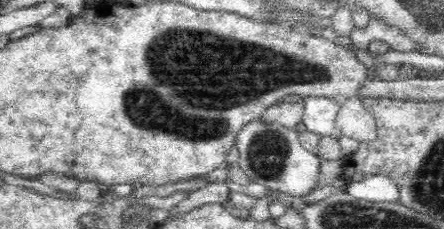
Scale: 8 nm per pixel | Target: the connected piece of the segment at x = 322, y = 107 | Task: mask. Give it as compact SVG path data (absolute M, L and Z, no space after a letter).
M306 97L303 99L302 122L309 131L320 136L339 139L342 134L335 125L338 105L331 98Z

